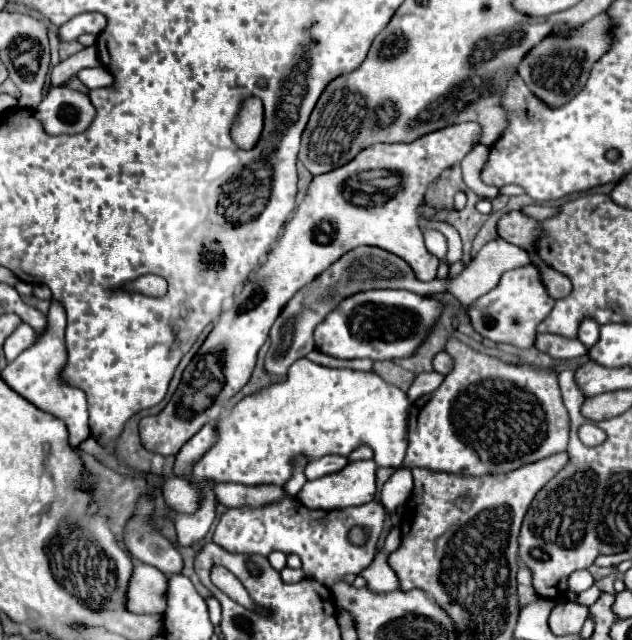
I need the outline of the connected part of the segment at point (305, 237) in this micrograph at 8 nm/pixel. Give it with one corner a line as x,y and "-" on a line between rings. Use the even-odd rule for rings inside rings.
456,124
448,126
436,132
430,132
428,136
422,136
410,144
374,144
366,150
362,150
352,162
348,162
342,168
336,168
334,172
326,172
320,176
314,176
304,200
300,202
298,210
294,210
294,216
290,222
286,222
282,236
276,244
276,248
270,250
266,262
252,272
252,278
244,284
242,292
236,296
236,302
232,304
230,310
220,314
218,324
212,328
204,344
200,346
198,354
192,358
192,362
186,366
182,382
178,390
174,392
172,400
166,404
166,408
158,416
146,416
140,420
140,436
142,436
142,446
154,454
162,456
174,456
184,442
188,442
206,422
218,420
222,406
228,398
232,398
252,376
252,370
256,366
256,356
260,346
266,342
268,332
286,306
286,302
310,284
314,276
320,276
330,264
334,264
342,254
350,252
356,246
368,244
368,246
378,246
382,250
388,250
402,260
410,264
418,280
430,282
436,278
436,270
440,260
432,256
422,238
422,228
418,222
418,206
424,200
424,194
428,190
428,184
440,176
442,170
458,164
468,150
478,142
480,128
478,124

